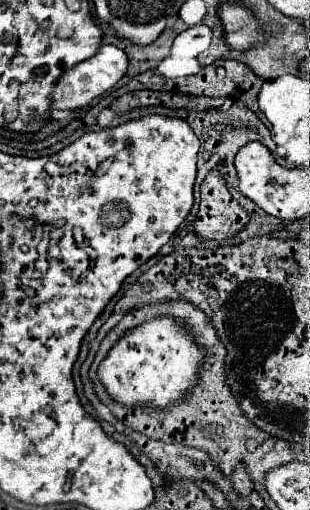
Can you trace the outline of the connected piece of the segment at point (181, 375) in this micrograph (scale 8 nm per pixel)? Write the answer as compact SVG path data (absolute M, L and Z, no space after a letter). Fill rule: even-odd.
M154 318L130 330L108 352L98 368L98 376L110 396L126 406L166 408L192 390L198 380L204 350L196 344L190 330L174 318Z

